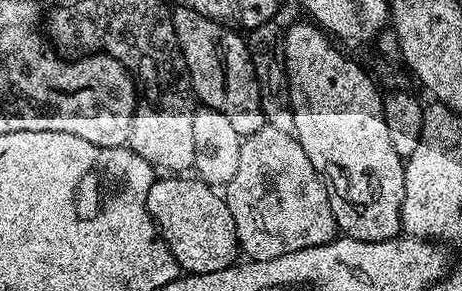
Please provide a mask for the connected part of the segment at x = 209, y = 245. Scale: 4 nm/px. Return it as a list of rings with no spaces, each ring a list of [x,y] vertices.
[[[160,176],[153,181],[148,193],[148,211],[184,274],[222,272],[228,266],[237,265],[240,241],[236,238],[234,216],[230,216],[228,201],[219,189],[207,186],[195,176]]]

